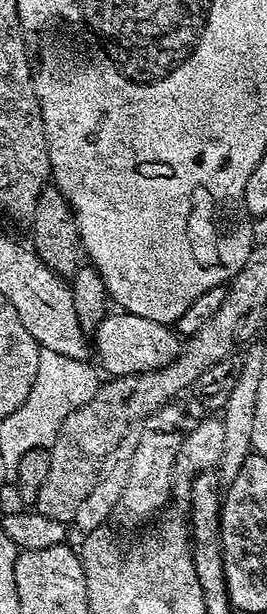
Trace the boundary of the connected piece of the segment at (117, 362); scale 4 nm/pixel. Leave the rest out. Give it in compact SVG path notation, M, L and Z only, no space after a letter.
M125 313L107 314L97 331L93 332L94 347L98 350L101 370L107 376L139 375L145 371L161 371L177 357L180 350L180 336L177 330L165 323L148 321L148 317L136 317Z

